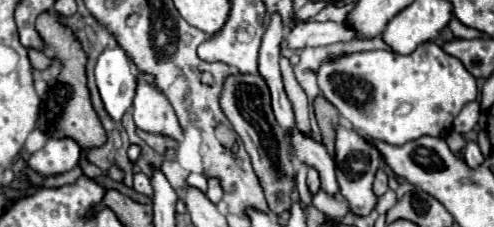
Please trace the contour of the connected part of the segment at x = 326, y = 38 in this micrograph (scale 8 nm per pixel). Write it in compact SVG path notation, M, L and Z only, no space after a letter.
M303 22L299 24L295 30L291 30L285 36L285 44L287 48L299 50L299 48L307 48L307 46L325 46L325 44L333 44L333 42L351 42L355 38L355 30L351 30L351 26L347 26L347 22Z

